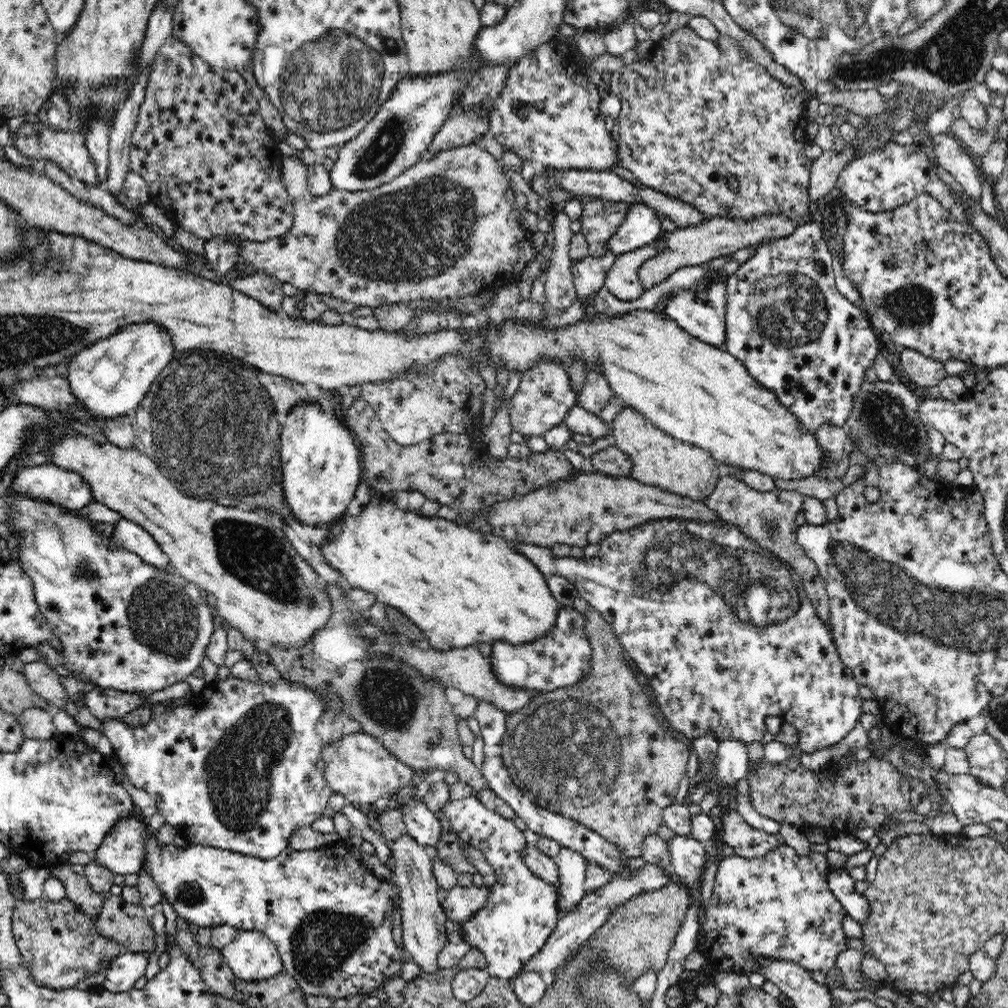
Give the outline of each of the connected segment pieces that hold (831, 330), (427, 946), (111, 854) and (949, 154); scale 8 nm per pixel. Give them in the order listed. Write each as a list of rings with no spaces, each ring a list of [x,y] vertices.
[[[813,221],[804,226],[800,226],[794,230],[794,234],[790,237],[773,240],[771,243],[764,243],[759,246],[749,260],[741,264],[735,274],[729,276],[726,280],[726,344],[722,347],[730,354],[734,355],[747,368],[750,376],[765,386],[768,390],[772,390],[777,395],[777,399],[790,411],[800,418],[801,426],[810,434],[815,434],[817,428],[822,424],[836,424],[843,427],[846,419],[850,416],[850,408],[854,400],[854,394],[858,394],[862,382],[864,382],[864,374],[868,368],[872,368],[874,358],[878,356],[878,352],[884,347],[880,341],[879,333],[873,329],[860,304],[853,304],[846,299],[834,285],[834,272],[832,268],[832,254],[830,249],[822,238],[822,232],[819,226]]]
[[[402,834],[388,843],[395,863],[392,866],[392,880],[399,888],[401,898],[401,922],[403,948],[408,957],[421,968],[421,974],[434,974],[440,970],[438,955],[446,946],[447,916],[440,904],[440,887],[433,871],[433,854],[426,846],[416,842],[409,834]]]
[[[134,818],[116,824],[92,854],[98,865],[111,873],[136,874],[146,856],[146,826]]]
[[[944,133],[938,138],[937,151],[940,165],[964,188],[970,199],[981,200],[983,184],[976,164],[956,136]]]

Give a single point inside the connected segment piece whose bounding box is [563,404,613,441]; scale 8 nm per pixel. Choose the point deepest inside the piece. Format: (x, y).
(579, 420)

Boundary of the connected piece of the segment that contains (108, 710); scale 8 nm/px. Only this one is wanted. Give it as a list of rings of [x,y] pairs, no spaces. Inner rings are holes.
[[[94,687],[90,692],[84,692],[84,701],[90,713],[99,721],[106,719],[122,719],[128,712],[138,709],[146,703],[149,695],[128,693],[111,689]]]

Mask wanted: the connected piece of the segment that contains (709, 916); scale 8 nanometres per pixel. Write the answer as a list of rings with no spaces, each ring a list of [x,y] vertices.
[[[786,844],[774,848],[768,854],[758,858],[749,859],[732,855],[720,859],[715,875],[713,893],[706,907],[706,923],[703,925],[703,934],[699,934],[698,936],[698,940],[701,941],[701,945],[699,946],[700,952],[706,958],[707,962],[702,966],[702,970],[695,972],[692,980],[688,982],[686,980],[680,980],[678,982],[681,992],[684,992],[684,1001],[688,1000],[688,1002],[692,1002],[692,989],[696,990],[697,986],[706,986],[713,983],[713,976],[718,974],[718,972],[728,972],[728,974],[730,972],[734,972],[734,974],[740,974],[742,972],[742,974],[747,974],[747,976],[750,972],[760,973],[760,966],[757,966],[757,962],[765,961],[766,958],[771,961],[796,962],[807,971],[820,970],[820,972],[826,972],[828,968],[834,968],[834,960],[837,960],[838,954],[842,954],[848,948],[848,944],[844,942],[844,931],[842,930],[843,918],[848,914],[843,910],[843,906],[834,896],[833,891],[830,890],[828,881],[830,871],[832,871],[832,868],[829,867],[825,854],[811,852],[807,856],[797,856],[794,849]]]

